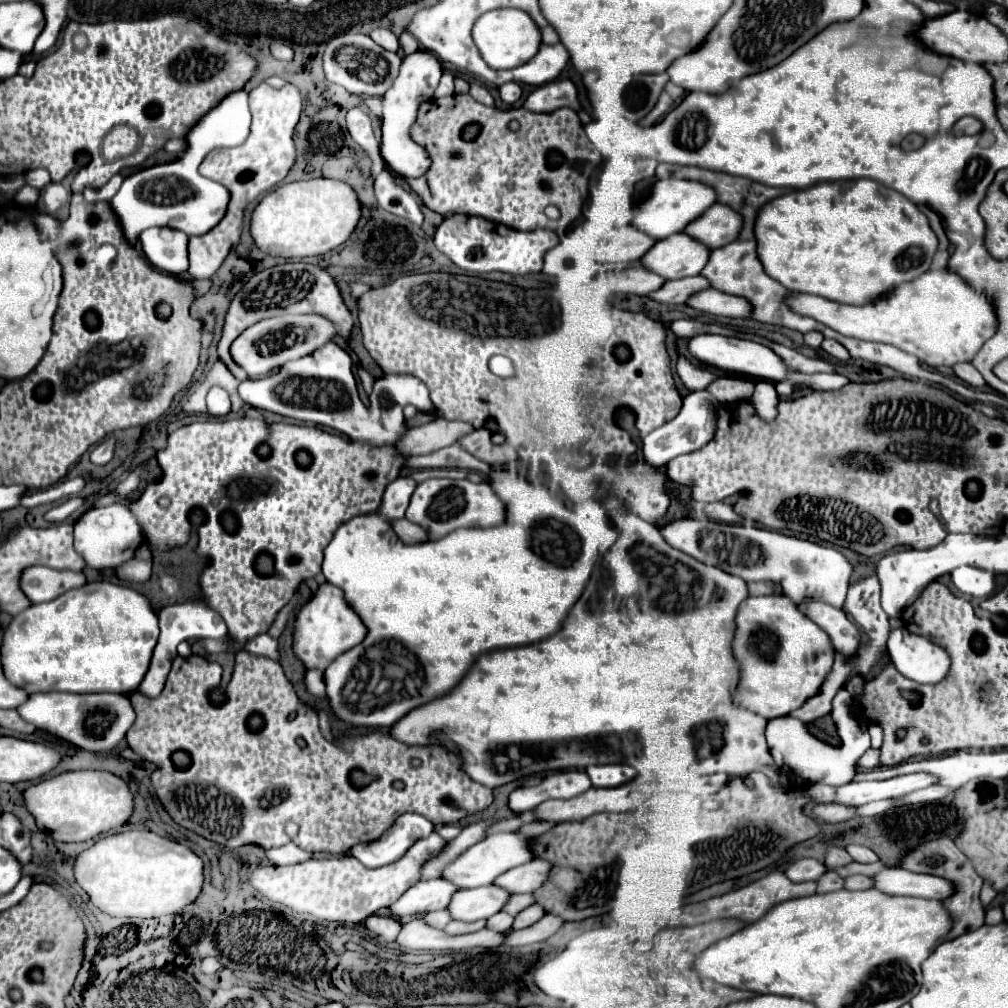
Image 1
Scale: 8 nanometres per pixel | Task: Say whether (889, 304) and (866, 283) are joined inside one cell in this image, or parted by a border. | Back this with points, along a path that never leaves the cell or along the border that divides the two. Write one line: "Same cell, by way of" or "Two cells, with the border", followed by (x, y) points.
Two cells, with the border (790, 293), (817, 295), (818, 297), (824, 297), (824, 299), (841, 304), (867, 305), (888, 294), (902, 283), (913, 281), (930, 270)

